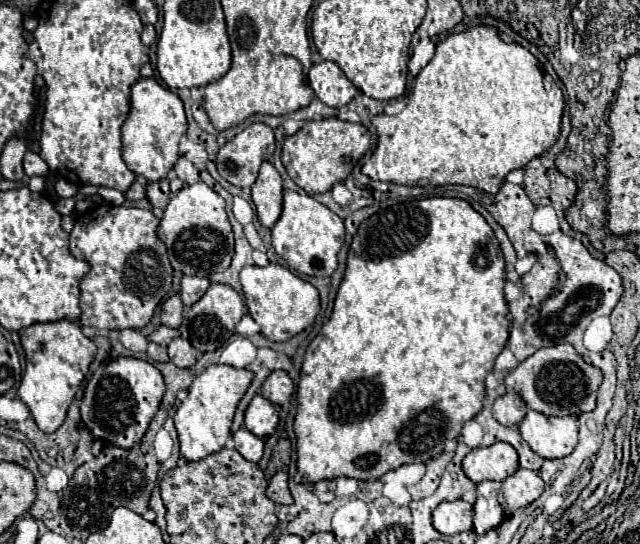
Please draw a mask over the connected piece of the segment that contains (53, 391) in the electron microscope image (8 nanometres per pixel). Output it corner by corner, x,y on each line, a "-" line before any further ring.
69,319
35,323
21,331
21,345
25,351
25,373
17,389
19,399
27,403
37,427
45,433
57,431
67,415
67,407
73,401
77,387
85,379
89,365
97,353
91,339
81,333
81,325

